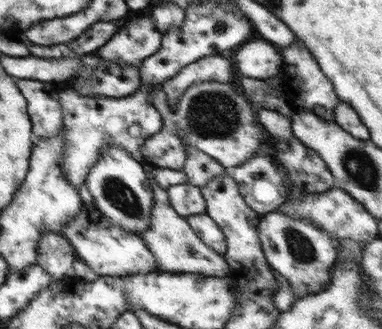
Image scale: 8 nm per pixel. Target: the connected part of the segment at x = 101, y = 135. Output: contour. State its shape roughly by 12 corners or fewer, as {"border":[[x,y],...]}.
{"border":[[162,82],[122,98],[88,99],[60,87],[66,150],[76,187],[108,146],[139,163],[163,127],[153,107]]}

